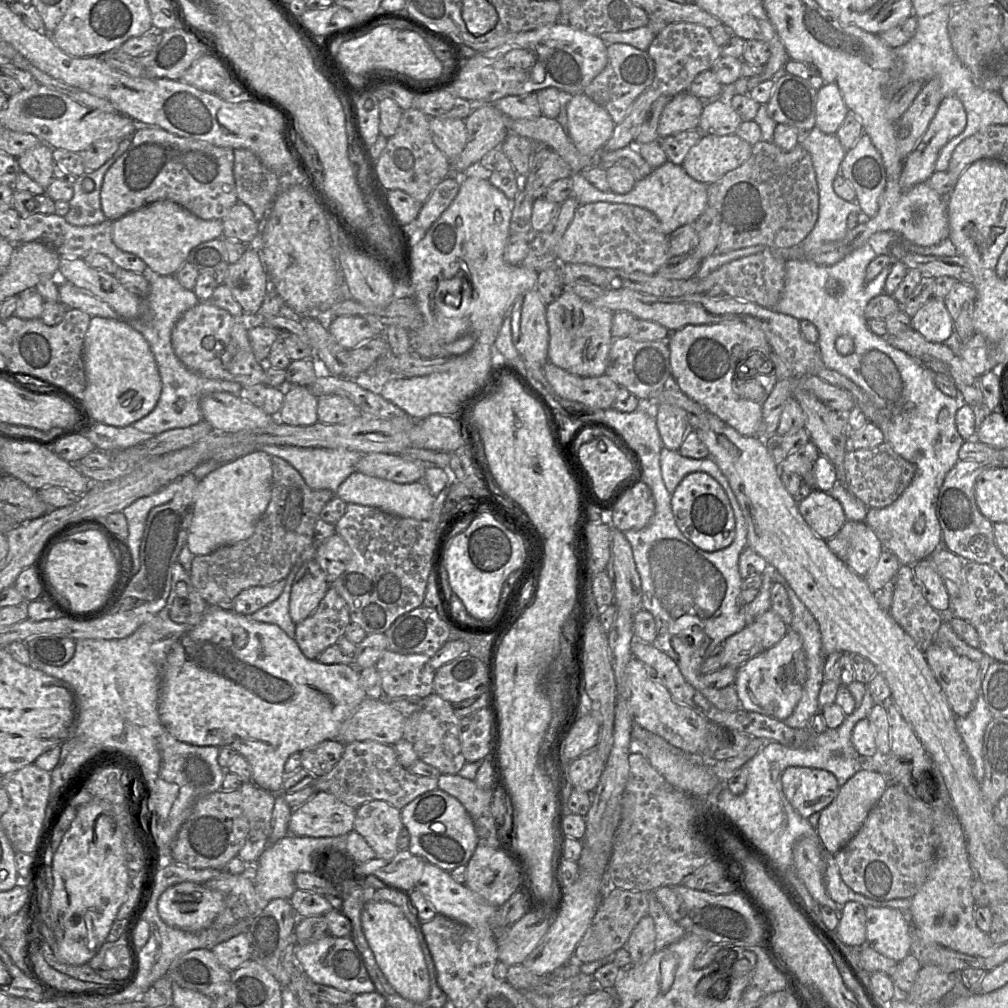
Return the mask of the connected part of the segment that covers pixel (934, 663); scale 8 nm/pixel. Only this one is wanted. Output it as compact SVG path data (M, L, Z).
M935 642L929 646L924 655L954 715L956 717L966 716L972 710L980 695L985 665L958 655L952 648L938 645Z

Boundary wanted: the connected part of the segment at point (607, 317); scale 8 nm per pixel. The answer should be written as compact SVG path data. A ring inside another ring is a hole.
M566 288L561 296L547 305L549 331L548 362L580 377L605 374L608 355L614 341L611 335L613 312L598 308Z

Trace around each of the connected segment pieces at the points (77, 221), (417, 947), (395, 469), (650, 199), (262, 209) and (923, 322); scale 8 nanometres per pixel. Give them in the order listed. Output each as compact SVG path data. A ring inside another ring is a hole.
M132 136L119 140L119 146L114 155L99 169L76 177L73 183L74 195L68 202L69 212L64 216L66 221L76 226L97 225L105 221L106 217L102 211L100 201L100 191L103 178L111 165L128 149ZM85 178L90 178L94 182L94 189L91 192L85 192L82 188L82 182Z
M371 901L364 905L361 924L376 962L392 987L404 998L421 1003L430 994L430 977L416 929L403 911L386 901Z
M369 453L360 457L355 471L404 484L423 480L426 468L397 454Z
M667 161L662 166L653 169L642 180L636 181L633 189L625 194L598 190L588 182L581 172L573 172L572 196L579 205L593 202L624 203L647 209L658 218L661 228L667 235L677 228L695 223L707 207L708 185L698 182L690 177L682 165L675 165Z
M244 148L234 149L233 174L238 201L248 205L260 221L279 193L277 175Z
M932 297L911 317L911 327L927 341L944 343L953 333L954 321L943 299Z

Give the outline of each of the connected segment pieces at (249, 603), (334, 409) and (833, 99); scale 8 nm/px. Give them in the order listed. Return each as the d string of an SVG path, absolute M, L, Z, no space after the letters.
M286 580L268 586L255 586L242 590L234 599L232 611L241 615L252 615L276 600L282 593Z
M334 394L318 397L317 417L323 424L348 423L360 415L360 410L346 397Z
M825 83L817 91L816 124L825 134L836 134L849 110L835 84Z

